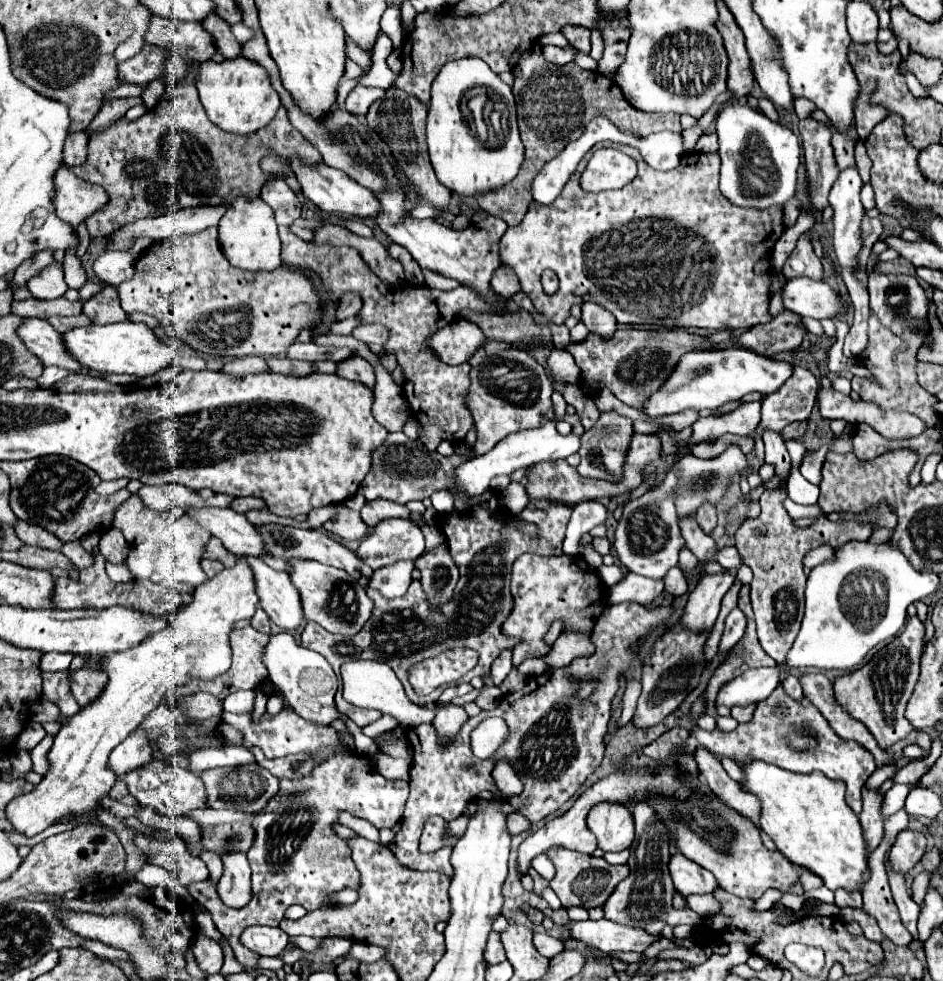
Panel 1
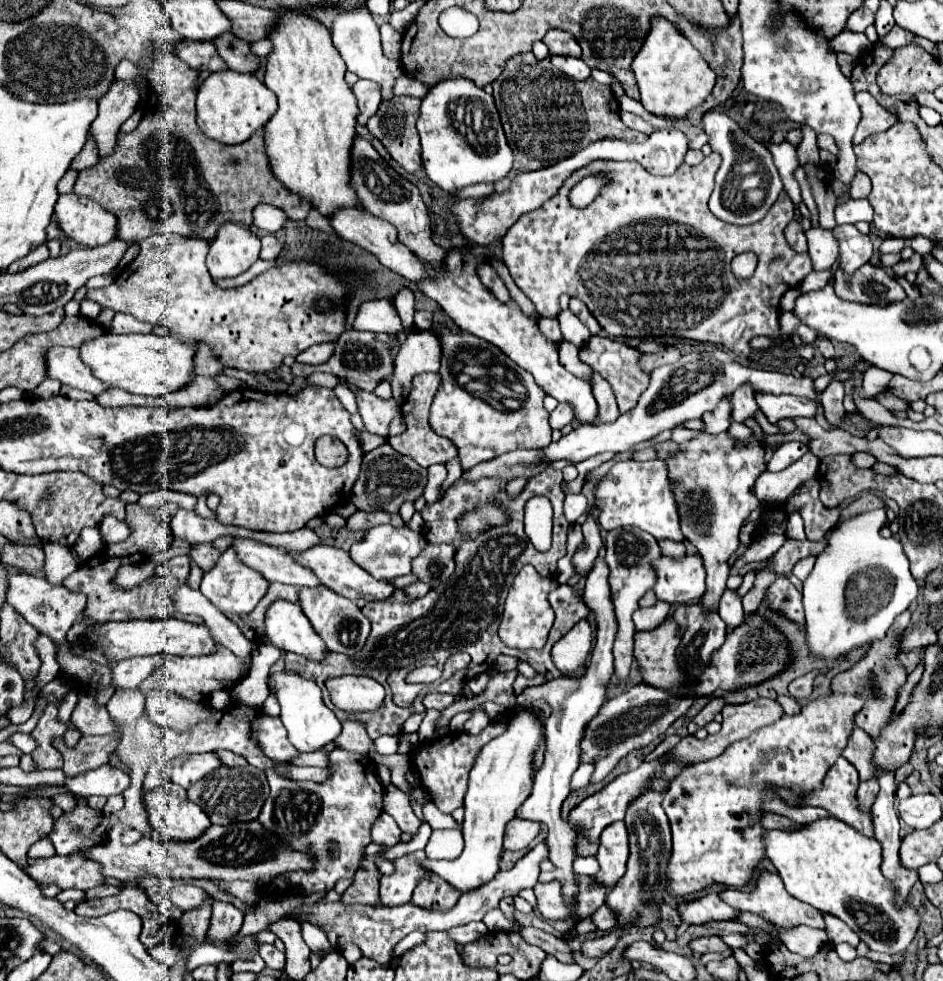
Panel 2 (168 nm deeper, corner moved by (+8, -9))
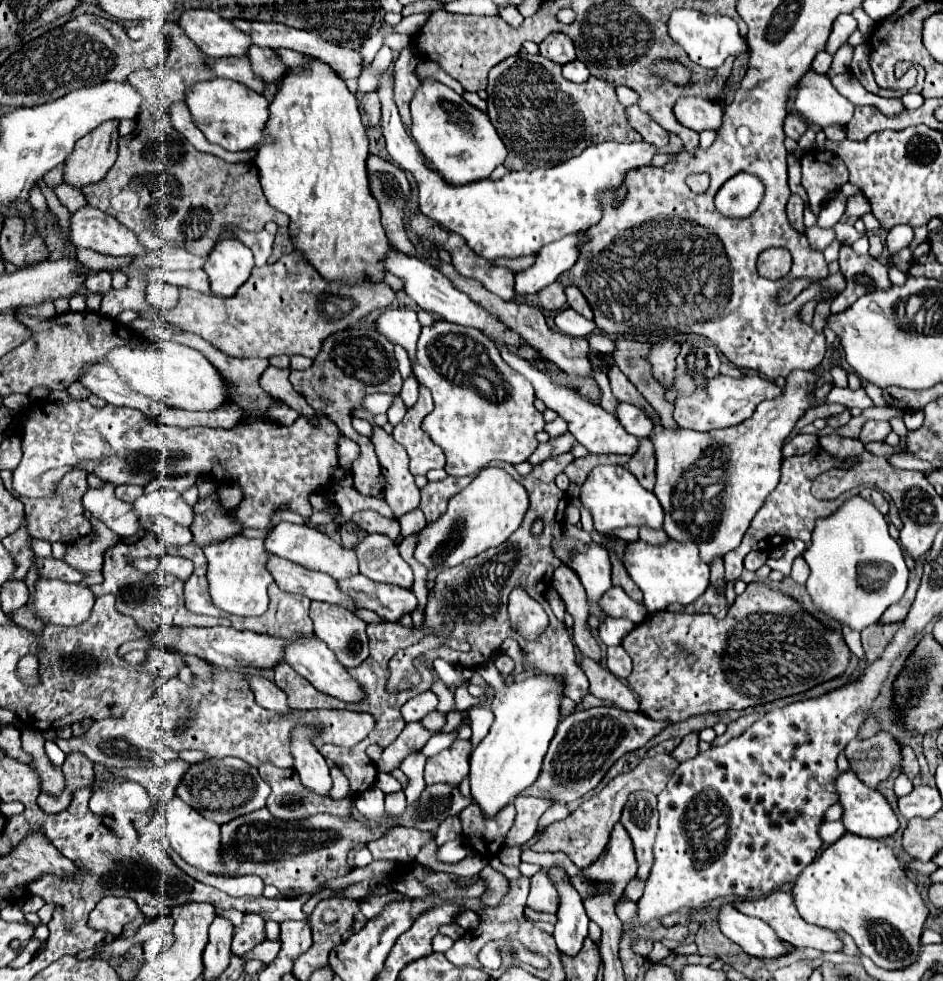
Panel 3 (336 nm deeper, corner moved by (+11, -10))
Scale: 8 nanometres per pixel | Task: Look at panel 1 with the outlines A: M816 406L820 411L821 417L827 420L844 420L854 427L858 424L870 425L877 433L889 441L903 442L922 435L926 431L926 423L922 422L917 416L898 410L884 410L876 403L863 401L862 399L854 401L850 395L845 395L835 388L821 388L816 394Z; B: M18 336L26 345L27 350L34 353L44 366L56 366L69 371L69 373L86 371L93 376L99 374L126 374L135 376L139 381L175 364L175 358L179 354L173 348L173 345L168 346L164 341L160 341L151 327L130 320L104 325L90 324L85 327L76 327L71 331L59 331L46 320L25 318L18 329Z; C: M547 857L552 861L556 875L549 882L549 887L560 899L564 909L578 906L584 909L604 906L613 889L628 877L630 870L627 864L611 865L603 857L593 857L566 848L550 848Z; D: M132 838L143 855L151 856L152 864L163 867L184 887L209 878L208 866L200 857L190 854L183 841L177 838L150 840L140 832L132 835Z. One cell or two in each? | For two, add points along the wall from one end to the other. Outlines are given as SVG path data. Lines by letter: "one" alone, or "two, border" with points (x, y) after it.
A: one
B: two, border (62, 331), (62, 343), (85, 370)
C: one
D: one

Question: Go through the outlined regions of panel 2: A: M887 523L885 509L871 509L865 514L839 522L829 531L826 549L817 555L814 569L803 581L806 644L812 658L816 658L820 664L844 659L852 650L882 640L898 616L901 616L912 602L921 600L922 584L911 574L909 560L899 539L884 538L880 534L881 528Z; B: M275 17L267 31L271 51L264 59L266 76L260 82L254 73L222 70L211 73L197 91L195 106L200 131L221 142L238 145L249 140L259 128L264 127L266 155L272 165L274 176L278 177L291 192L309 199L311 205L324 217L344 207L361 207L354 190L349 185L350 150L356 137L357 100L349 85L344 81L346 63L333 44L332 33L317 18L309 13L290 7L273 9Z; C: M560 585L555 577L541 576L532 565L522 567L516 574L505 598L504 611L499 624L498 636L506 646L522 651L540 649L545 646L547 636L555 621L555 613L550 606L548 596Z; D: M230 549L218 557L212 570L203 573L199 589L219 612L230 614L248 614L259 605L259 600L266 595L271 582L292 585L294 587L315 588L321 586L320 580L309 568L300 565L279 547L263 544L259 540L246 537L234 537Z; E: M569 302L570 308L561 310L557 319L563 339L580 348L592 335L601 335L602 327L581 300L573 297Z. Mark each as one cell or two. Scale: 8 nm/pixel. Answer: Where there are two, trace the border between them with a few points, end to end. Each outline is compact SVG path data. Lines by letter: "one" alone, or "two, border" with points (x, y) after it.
A: one
B: two, border (263, 82), (276, 97), (276, 108), (262, 126)
C: one
D: two, border (230, 549), (233, 550), (235, 555), (245, 565), (255, 569), (268, 583)
E: two, border (568, 309), (581, 321), (592, 334)

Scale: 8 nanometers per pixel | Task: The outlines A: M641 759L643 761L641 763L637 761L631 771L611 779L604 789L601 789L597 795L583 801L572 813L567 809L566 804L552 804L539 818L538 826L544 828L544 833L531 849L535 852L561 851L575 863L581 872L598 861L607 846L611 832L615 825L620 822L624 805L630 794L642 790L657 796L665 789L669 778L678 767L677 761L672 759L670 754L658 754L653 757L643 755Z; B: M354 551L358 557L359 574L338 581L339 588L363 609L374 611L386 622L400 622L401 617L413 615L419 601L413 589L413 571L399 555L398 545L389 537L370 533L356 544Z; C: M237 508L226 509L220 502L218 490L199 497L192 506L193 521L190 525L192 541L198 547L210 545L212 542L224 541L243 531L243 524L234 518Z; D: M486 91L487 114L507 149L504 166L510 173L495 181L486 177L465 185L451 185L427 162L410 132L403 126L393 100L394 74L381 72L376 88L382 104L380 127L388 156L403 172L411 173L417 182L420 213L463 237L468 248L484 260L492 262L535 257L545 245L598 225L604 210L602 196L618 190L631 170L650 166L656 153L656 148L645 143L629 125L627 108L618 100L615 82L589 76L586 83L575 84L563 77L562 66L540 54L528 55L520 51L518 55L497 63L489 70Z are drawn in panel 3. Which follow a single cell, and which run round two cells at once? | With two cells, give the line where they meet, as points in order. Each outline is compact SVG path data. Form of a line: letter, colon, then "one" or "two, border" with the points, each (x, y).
A: two, border (571, 813), (557, 820), (544, 828)
B: two, border (359, 574), (363, 574), (368, 579), (377, 583), (395, 584), (410, 590)
C: one
D: two, border (642, 141), (605, 141), (590, 145), (577, 156), (553, 166), (510, 171)

